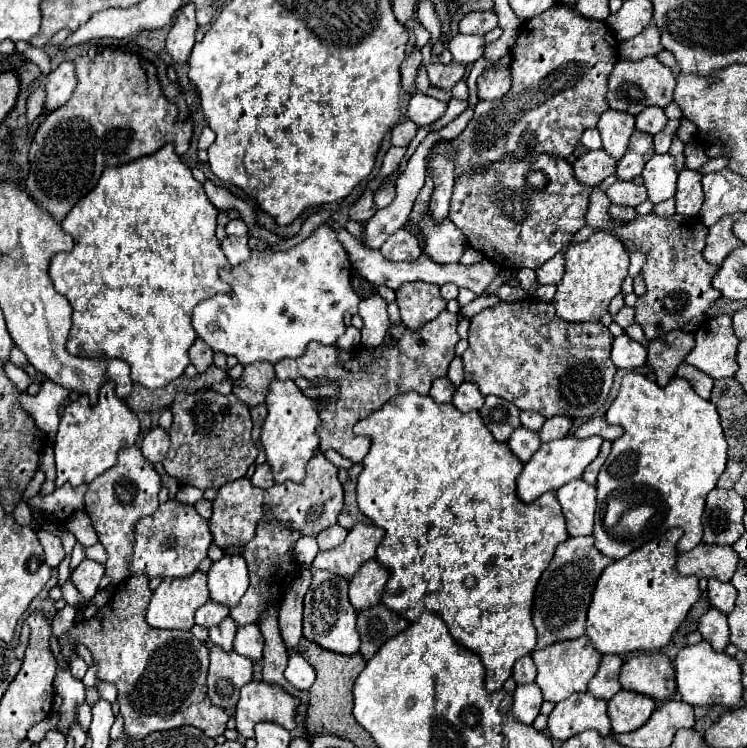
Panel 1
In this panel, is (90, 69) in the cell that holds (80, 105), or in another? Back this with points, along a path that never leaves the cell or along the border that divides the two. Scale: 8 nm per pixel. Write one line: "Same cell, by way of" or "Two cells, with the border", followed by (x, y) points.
Same cell, by way of (93, 79)

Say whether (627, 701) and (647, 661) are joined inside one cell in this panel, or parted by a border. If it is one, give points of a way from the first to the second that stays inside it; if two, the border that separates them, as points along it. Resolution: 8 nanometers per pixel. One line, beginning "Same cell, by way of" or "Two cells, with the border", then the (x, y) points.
Two cells, with the border (623, 689), (632, 692), (637, 692), (638, 694), (644, 694), (644, 696), (649, 696), (658, 704)

